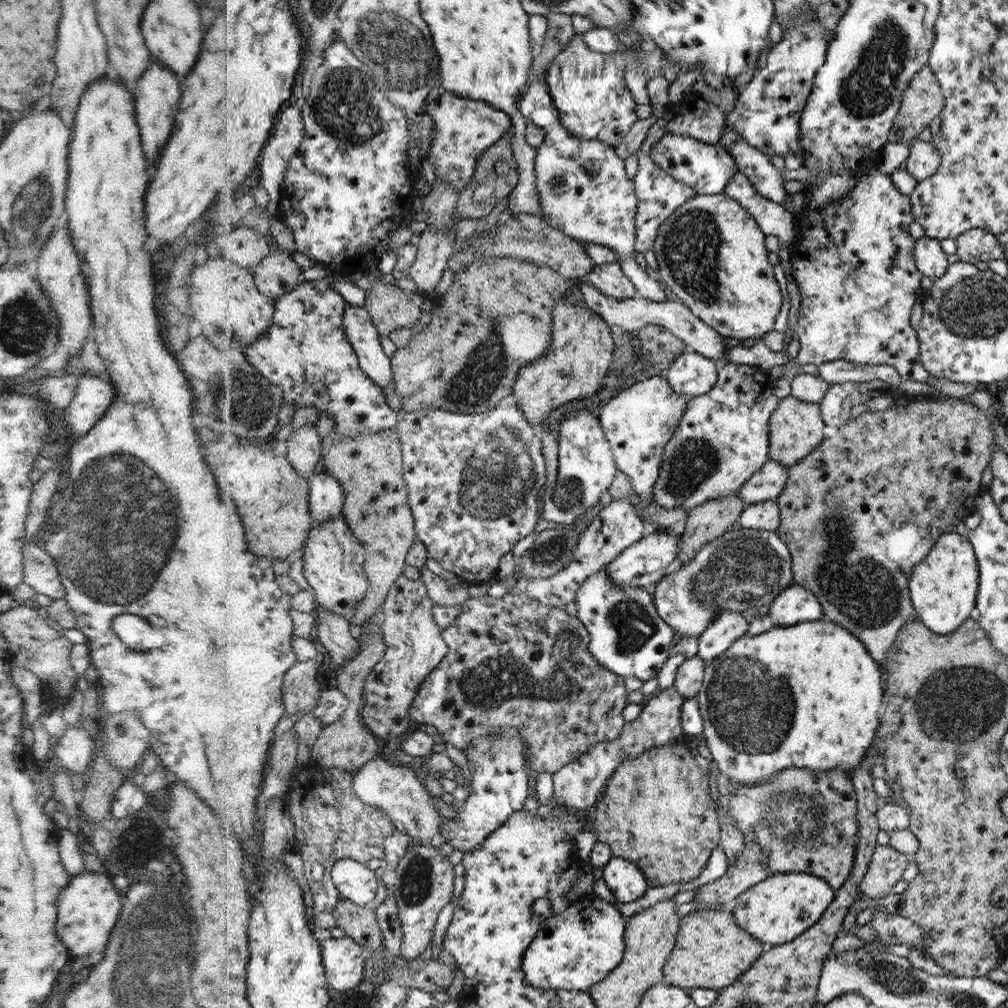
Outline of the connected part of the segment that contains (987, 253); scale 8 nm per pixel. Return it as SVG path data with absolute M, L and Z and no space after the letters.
M974 228L958 237L956 256L961 262L976 264L978 262L1005 259L1005 247L996 236L984 228Z

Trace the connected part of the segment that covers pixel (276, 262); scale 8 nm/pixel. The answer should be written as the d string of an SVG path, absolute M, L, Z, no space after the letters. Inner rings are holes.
M288 252L274 253L253 269L261 291L275 300L295 291L303 282L304 271Z

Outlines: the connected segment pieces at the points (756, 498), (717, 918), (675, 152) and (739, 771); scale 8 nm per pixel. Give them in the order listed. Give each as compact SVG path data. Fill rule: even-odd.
M770 459L761 471L741 487L739 495L746 505L776 499L784 490L788 480L789 468Z
M730 909L694 910L681 918L673 955L664 966L666 985L689 990L709 988L720 990L729 987L753 966L763 954L763 942L741 927Z
M666 135L652 150L653 159L666 173L696 191L697 195L725 192L726 185L738 172L736 160L723 144L704 144L686 135Z
M822 618L820 620L801 622L792 626L774 626L762 634L752 636L746 633L735 640L725 653L705 661L704 682L698 691L696 700L703 720L704 734L702 738L707 743L711 758L718 763L723 780L730 780L736 785L753 785L767 781L778 771L794 768L810 771L832 770L840 768L850 773L860 764L864 752L868 752L877 734L881 722L881 708L884 704L884 682L882 682L881 666L873 659L873 655L865 647L865 643L834 621ZM768 702L772 704L772 714L768 714Z

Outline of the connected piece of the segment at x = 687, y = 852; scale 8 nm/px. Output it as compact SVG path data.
M670 744L650 748L622 763L598 799L597 812L588 826L596 831L598 841L610 846L614 857L624 857L640 867L650 887L683 884L698 878L720 842L719 818L708 796L708 784L706 778L702 780L702 770L690 751Z

